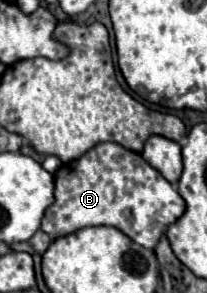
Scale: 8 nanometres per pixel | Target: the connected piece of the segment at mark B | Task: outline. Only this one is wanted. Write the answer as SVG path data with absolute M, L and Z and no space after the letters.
M103 142L79 160L63 164L55 174L55 202L47 208L41 230L53 240L87 226L113 226L133 242L155 248L165 230L185 212L179 192L137 152L119 144Z

